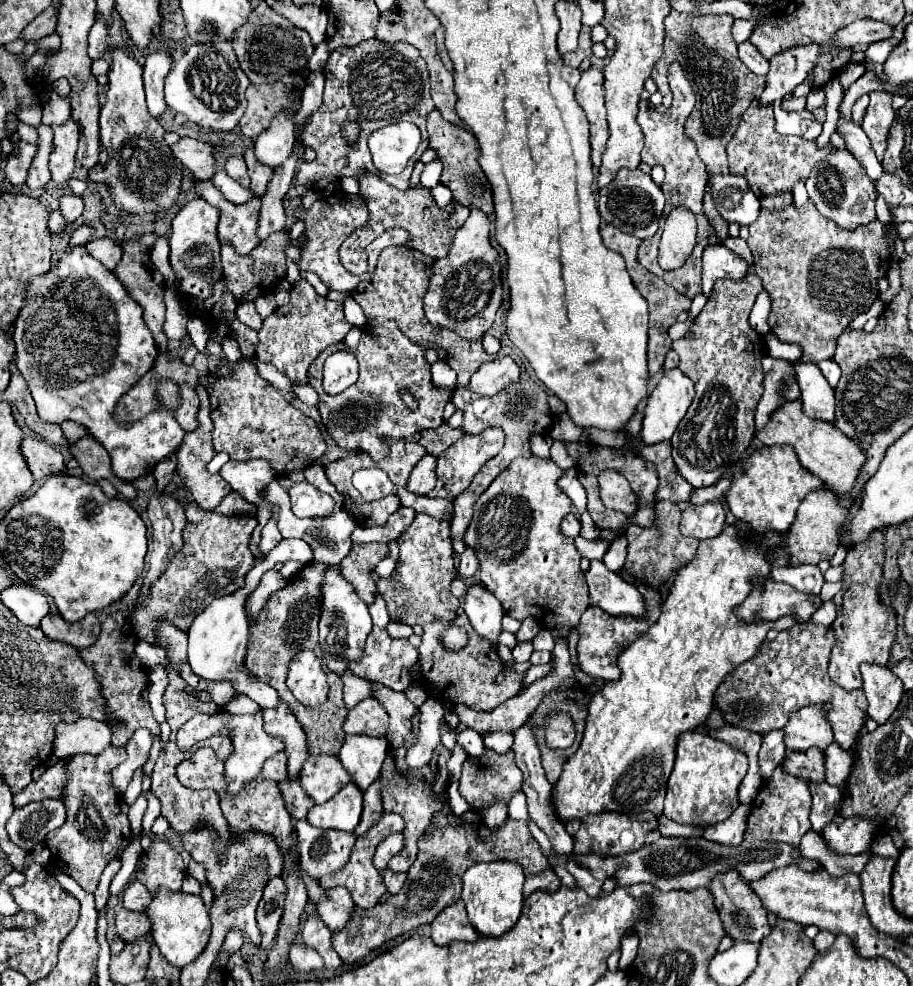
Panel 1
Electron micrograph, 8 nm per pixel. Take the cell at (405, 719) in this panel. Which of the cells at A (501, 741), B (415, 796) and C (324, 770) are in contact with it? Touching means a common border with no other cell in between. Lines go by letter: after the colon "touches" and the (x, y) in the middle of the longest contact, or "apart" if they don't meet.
A: apart
B: touches (399, 745)
C: apart

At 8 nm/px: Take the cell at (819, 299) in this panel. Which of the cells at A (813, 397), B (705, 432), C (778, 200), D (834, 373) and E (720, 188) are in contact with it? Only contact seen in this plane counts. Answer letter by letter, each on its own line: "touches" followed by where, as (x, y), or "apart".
A: touches (808, 362)
B: touches (759, 277)
C: touches (776, 210)
D: touches (824, 359)
E: touches (756, 217)

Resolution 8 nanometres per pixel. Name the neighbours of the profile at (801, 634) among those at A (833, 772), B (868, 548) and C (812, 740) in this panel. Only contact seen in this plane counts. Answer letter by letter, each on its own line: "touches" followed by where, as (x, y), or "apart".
A: touches (840, 746)
B: touches (828, 665)
C: touches (798, 709)

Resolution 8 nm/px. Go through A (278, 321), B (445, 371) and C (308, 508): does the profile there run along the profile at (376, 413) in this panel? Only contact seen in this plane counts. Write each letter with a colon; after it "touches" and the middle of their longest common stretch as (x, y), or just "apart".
A: touches (315, 358)
B: touches (438, 384)
C: apart

